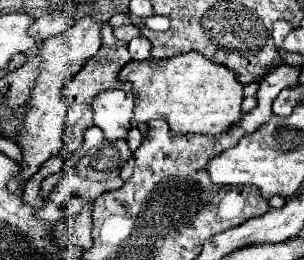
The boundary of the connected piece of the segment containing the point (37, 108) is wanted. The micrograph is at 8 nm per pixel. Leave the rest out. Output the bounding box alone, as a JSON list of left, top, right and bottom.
[20,16,102,180]

